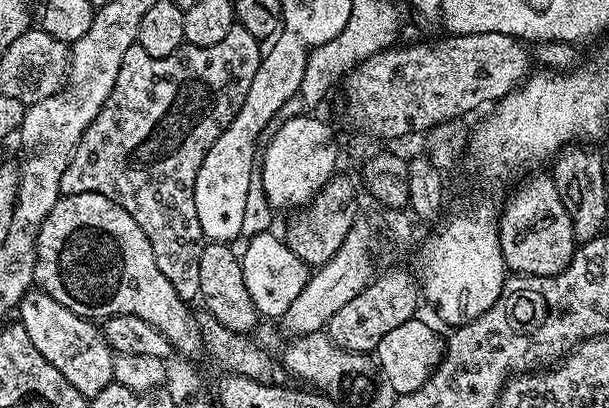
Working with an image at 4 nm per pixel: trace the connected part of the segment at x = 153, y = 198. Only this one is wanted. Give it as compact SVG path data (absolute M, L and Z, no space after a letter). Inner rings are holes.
M237 26L215 46L199 48L184 44L166 58L154 58L138 46L126 50L126 58L122 58L122 70L118 70L118 82L114 82L110 98L106 98L98 118L94 118L86 134L82 134L72 161L66 166L66 174L62 174L61 193L102 194L122 206L122 210L126 210L130 218L142 226L146 238L150 238L154 258L158 258L158 270L170 278L174 290L178 290L182 299L189 302L200 295L198 262L204 249L198 210L194 210L194 182L198 178L202 158L206 158L206 150L210 150L218 134L230 126L250 90L250 82L254 82L254 74L258 74L262 55L260 46L259 39Z

